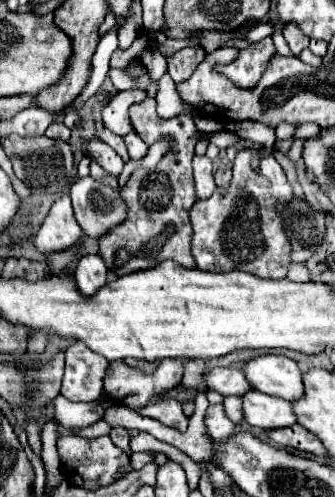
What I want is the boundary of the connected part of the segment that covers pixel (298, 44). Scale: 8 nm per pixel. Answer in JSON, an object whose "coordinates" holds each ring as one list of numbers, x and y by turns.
{"coordinates":[[284,25,284,39,288,41,288,45,290,45,290,49,292,49,292,53,298,57,300,55,300,51,304,49,304,47,308,47,308,43,310,43,310,39,296,27,296,25]]}

